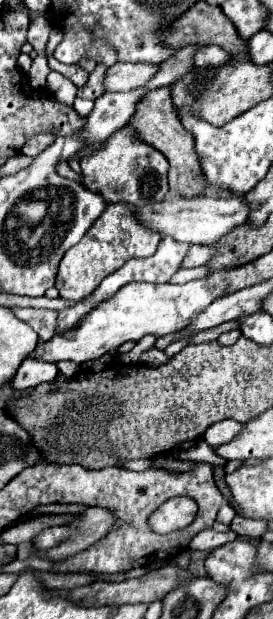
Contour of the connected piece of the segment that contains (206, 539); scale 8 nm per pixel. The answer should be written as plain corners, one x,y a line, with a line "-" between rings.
202,530
190,542
192,550
216,550
228,542
234,542
238,536
234,532
216,532
216,530

